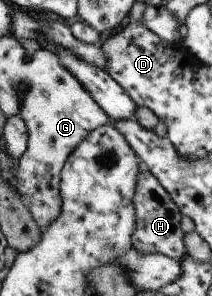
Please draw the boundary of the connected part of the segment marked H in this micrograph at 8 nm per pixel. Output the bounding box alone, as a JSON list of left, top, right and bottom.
[132,168,186,262]

